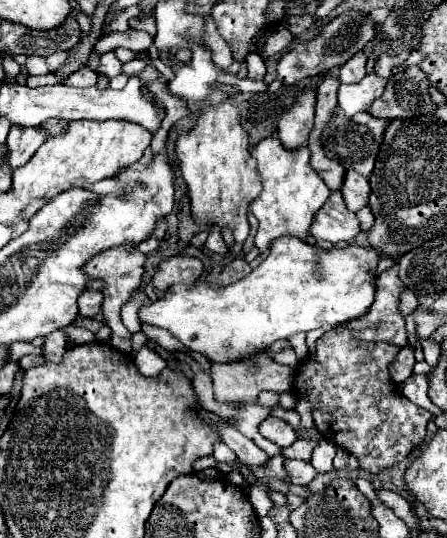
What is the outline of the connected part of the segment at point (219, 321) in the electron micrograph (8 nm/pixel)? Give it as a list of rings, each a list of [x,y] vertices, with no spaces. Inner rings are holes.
[[[283,234],[271,242],[267,258],[245,278],[227,286],[213,286],[207,282],[207,278],[201,278],[199,286],[171,286],[171,290],[165,294],[165,300],[157,300],[151,306],[141,308],[139,320],[143,324],[169,330],[189,350],[201,352],[211,362],[239,362],[269,350],[277,340],[289,340],[289,336],[297,332],[309,332],[315,328],[331,330],[343,322],[363,316],[373,304],[377,262],[379,254],[371,248],[367,250],[349,244],[347,248],[325,250],[305,244],[291,234]]]

